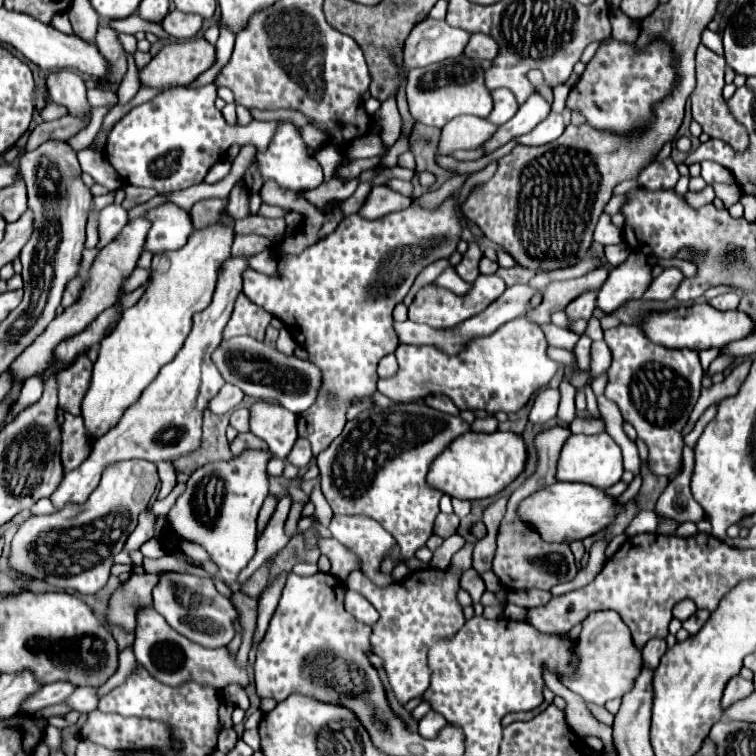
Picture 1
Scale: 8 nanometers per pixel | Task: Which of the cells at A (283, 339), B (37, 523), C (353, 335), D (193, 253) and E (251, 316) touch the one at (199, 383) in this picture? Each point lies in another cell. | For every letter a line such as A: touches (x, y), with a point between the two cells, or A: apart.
A: apart
B: touches (101, 479)
C: touches (241, 279)
D: touches (174, 356)
E: touches (230, 316)

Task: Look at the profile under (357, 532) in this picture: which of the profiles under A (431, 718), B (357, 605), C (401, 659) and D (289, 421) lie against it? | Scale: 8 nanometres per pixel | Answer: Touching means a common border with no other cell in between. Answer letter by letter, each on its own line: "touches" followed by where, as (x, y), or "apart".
A: apart
B: apart
C: touches (372, 582)
D: apart

